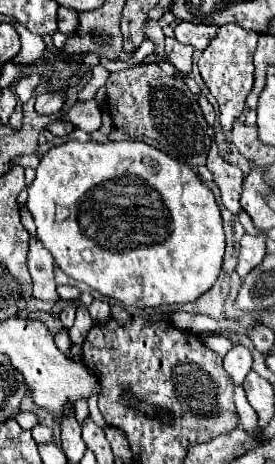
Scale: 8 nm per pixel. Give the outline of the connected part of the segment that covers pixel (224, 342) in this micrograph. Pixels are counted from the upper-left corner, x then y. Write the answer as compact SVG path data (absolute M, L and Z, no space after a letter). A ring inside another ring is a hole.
M206 333L206 335L200 335L200 341L204 341L204 345L208 345L208 349L216 351L222 357L232 349L232 341L228 337L224 337L224 335Z

